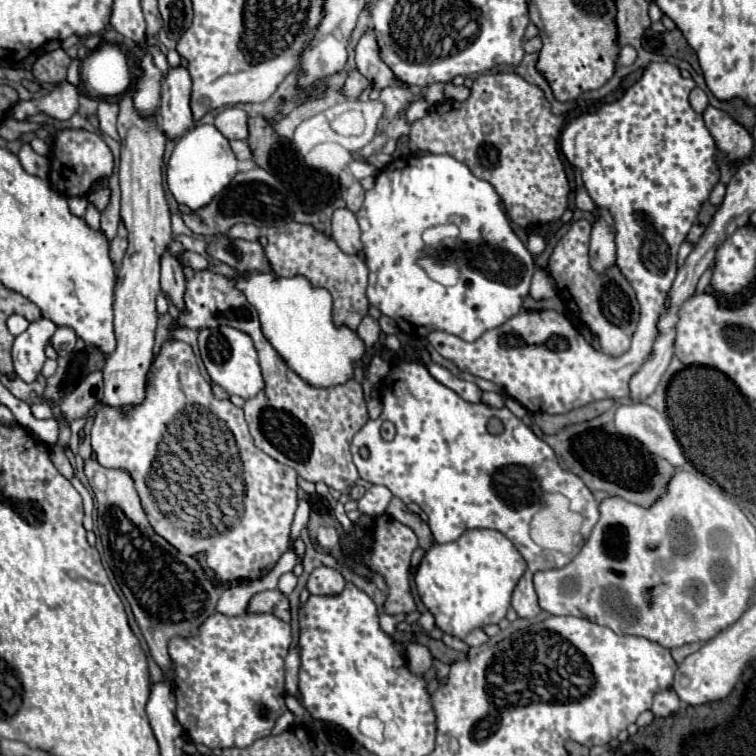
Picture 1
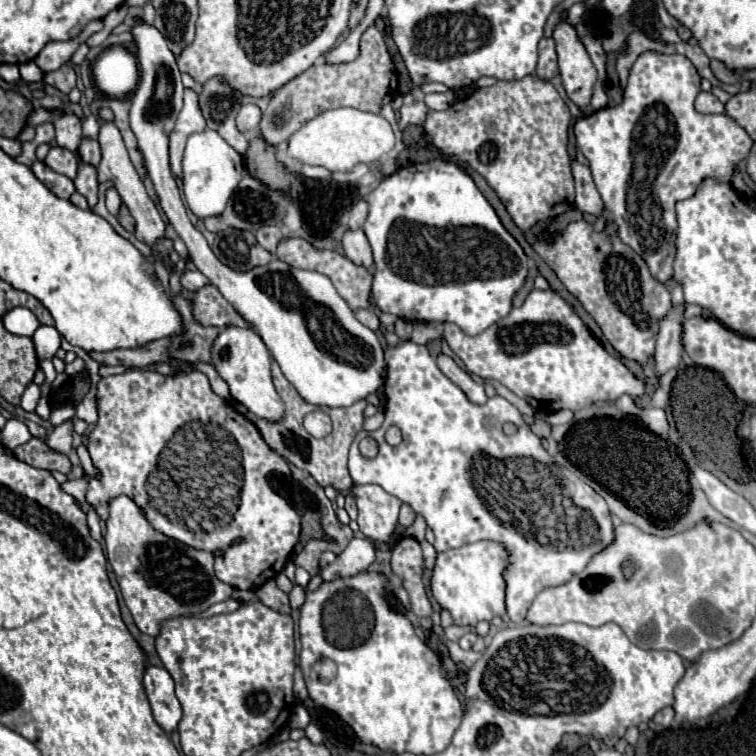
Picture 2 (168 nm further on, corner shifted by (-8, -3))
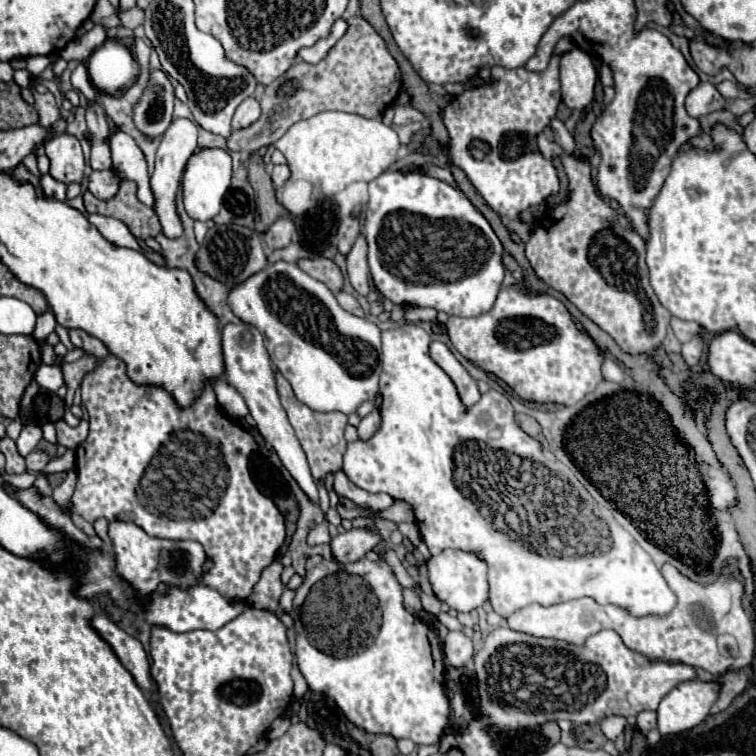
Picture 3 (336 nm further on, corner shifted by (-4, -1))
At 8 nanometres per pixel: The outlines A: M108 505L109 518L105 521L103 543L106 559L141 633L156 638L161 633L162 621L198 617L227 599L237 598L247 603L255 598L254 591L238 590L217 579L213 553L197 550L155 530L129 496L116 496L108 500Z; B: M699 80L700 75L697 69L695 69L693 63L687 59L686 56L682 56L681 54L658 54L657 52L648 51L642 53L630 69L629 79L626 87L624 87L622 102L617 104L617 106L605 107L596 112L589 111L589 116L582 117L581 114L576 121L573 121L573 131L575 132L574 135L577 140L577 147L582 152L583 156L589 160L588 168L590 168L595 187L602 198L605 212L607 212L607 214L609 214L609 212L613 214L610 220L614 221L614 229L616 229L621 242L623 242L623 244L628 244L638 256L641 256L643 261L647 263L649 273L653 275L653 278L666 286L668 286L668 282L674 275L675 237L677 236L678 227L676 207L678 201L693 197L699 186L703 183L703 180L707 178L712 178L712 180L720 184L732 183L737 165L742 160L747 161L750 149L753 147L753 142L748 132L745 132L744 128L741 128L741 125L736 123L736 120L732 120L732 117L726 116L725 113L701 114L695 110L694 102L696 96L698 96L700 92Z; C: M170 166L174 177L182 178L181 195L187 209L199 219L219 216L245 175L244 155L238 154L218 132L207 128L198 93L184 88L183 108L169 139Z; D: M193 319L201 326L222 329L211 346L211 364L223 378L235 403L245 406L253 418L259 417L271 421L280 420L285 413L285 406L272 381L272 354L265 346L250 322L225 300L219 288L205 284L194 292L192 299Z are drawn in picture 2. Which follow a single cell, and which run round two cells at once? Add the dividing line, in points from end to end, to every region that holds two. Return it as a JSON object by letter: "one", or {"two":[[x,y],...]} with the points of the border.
{"A":"one","B":"one","C":{"two":[[206,127],[193,133],[186,140],[181,158],[181,177]]},"D":{"two":[[222,329],[229,325],[237,325],[241,328],[250,327],[252,329]]}}

